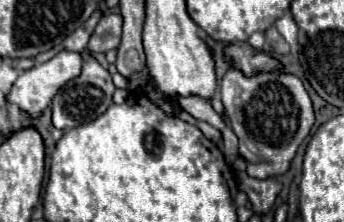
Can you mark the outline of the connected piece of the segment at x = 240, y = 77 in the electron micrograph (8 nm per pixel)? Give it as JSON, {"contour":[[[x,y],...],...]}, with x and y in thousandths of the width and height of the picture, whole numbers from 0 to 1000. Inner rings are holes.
{"contour":[[[666,302],[642,356],[642,446],[672,536],[672,581],[695,626],[695,689],[718,725],[718,779],[747,806],[823,788],[916,554],[910,464],[869,347],[794,320],[753,320],[718,347],[689,302]]]}

